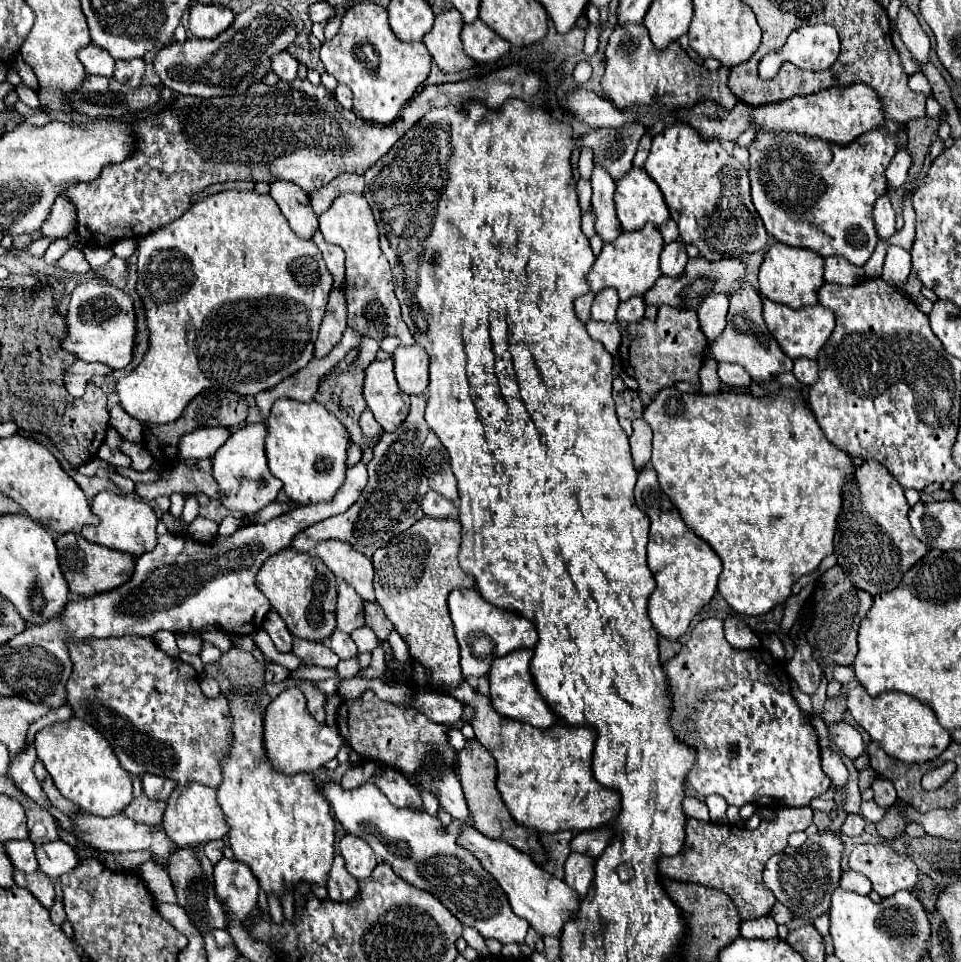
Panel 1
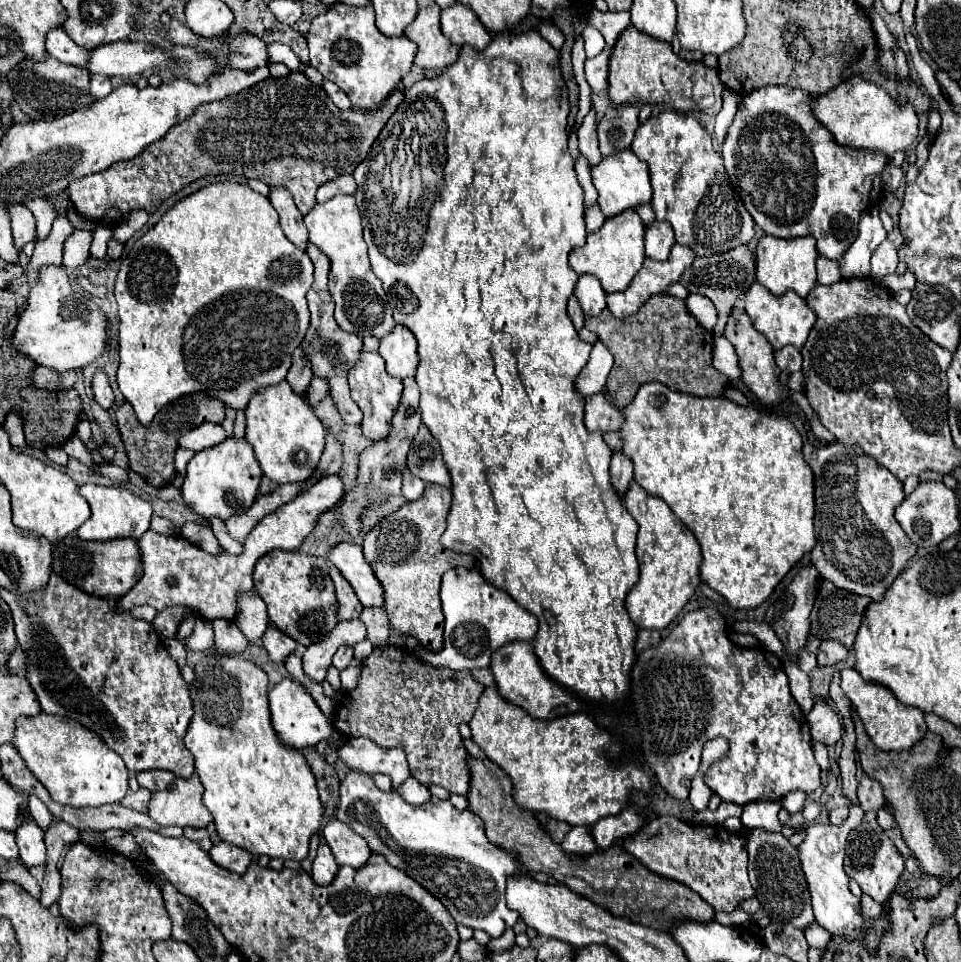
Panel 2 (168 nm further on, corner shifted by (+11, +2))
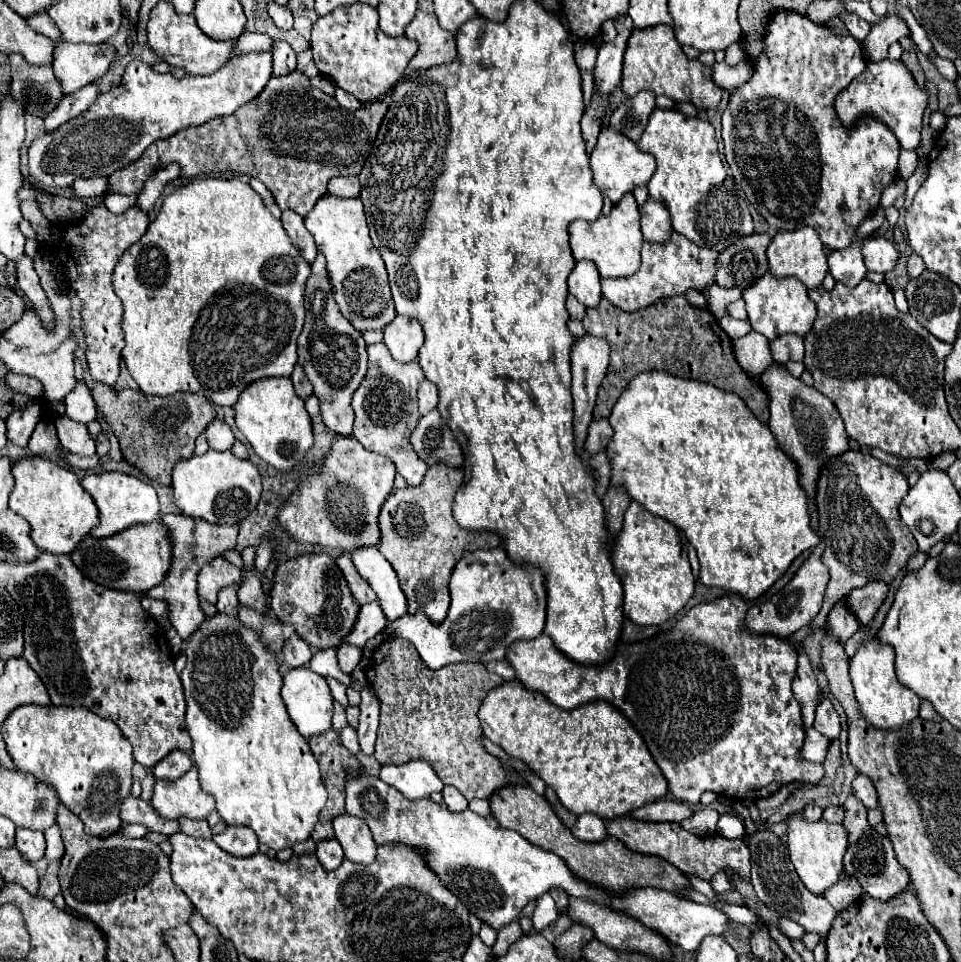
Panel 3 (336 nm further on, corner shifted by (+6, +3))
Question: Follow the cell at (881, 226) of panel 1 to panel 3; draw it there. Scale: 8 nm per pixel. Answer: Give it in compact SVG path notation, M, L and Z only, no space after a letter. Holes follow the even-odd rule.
M859 239L851 243L843 251L833 251L829 255L829 273L835 277L835 281L841 281L847 287L855 287L861 279L867 275L867 267L863 261L863 247L865 239Z

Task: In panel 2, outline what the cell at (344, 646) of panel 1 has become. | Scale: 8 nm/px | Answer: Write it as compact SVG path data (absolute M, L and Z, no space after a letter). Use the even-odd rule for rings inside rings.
M340 646L338 648L338 652L334 654L334 666L338 668L338 670L344 670L350 662L352 662L352 658L354 658L354 650L350 648L350 646Z

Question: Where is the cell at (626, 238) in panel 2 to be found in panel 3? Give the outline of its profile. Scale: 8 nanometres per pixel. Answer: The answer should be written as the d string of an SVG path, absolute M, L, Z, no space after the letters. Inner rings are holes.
M627 193L611 209L609 215L601 215L593 223L581 221L581 219L573 221L569 225L569 235L571 235L571 251L573 251L575 261L593 261L603 279L631 277L631 273L635 273L635 269L639 269L639 265L641 265L643 235L641 235L639 219L641 219L641 215L639 215L635 197L633 197L633 193Z

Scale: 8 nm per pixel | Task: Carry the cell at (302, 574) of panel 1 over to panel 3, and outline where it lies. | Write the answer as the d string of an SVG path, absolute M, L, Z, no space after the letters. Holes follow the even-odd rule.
M307 553L295 559L281 561L271 585L271 611L281 623L295 627L297 635L313 647L327 649L341 643L355 623L359 605L353 601L341 569L327 553Z

